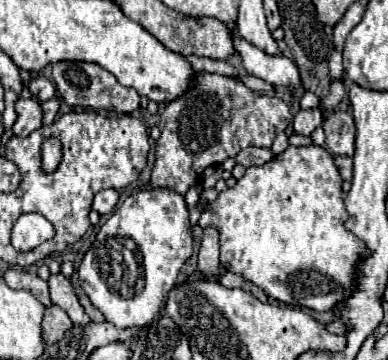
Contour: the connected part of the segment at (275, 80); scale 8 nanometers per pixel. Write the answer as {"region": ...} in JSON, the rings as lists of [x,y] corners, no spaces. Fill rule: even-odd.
{"region":[[[236,23],[230,27],[230,31],[232,31],[236,53],[240,55],[242,65],[248,71],[248,75],[254,75],[254,77],[266,81],[272,87],[292,89],[292,87],[300,85],[300,73],[298,73],[298,67],[294,65],[292,59],[284,57],[282,53],[268,55],[266,51],[248,43],[244,37],[240,37]]]}

